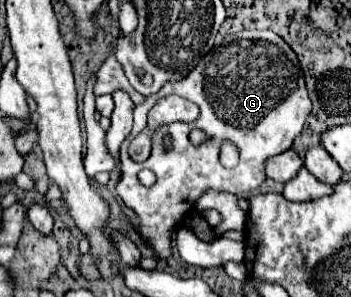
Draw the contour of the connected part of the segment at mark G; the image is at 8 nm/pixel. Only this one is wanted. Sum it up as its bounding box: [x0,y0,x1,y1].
[117,30,311,260]

